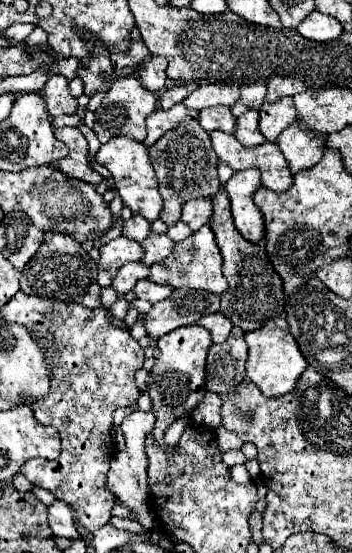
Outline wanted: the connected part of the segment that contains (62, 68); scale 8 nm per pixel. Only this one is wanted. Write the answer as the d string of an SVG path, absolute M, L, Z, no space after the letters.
M67 57L67 59L57 59L55 63L51 63L49 67L43 67L45 71L51 71L51 73L61 73L61 75L65 75L69 81L73 81L75 77L77 77L77 71L79 71L79 59L75 59L75 57Z

